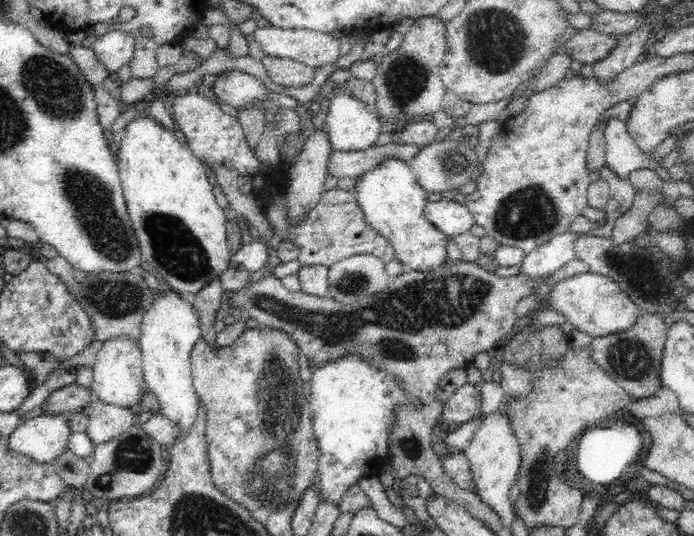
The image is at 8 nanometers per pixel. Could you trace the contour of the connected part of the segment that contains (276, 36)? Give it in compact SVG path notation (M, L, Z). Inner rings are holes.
M275 27L256 28L253 32L266 55L292 59L314 70L333 64L341 55L340 39L323 32Z

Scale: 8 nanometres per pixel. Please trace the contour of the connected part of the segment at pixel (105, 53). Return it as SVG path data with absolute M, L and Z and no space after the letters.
M112 29L98 37L92 46L96 58L109 73L114 73L132 60L135 38L126 32Z

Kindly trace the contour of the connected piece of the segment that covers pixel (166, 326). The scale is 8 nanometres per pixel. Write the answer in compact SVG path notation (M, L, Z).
M169 287L163 293L153 292L152 306L144 312L140 324L139 349L143 360L144 388L149 388L158 399L159 413L170 419L170 423L180 430L180 436L193 428L198 414L199 396L193 385L191 373L191 352L201 337L199 317L191 298L183 297Z

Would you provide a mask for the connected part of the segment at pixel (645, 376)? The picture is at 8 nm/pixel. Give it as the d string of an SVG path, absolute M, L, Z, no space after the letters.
M643 313L630 328L593 338L589 353L592 360L633 400L646 398L662 388L659 374L667 330L661 315Z

